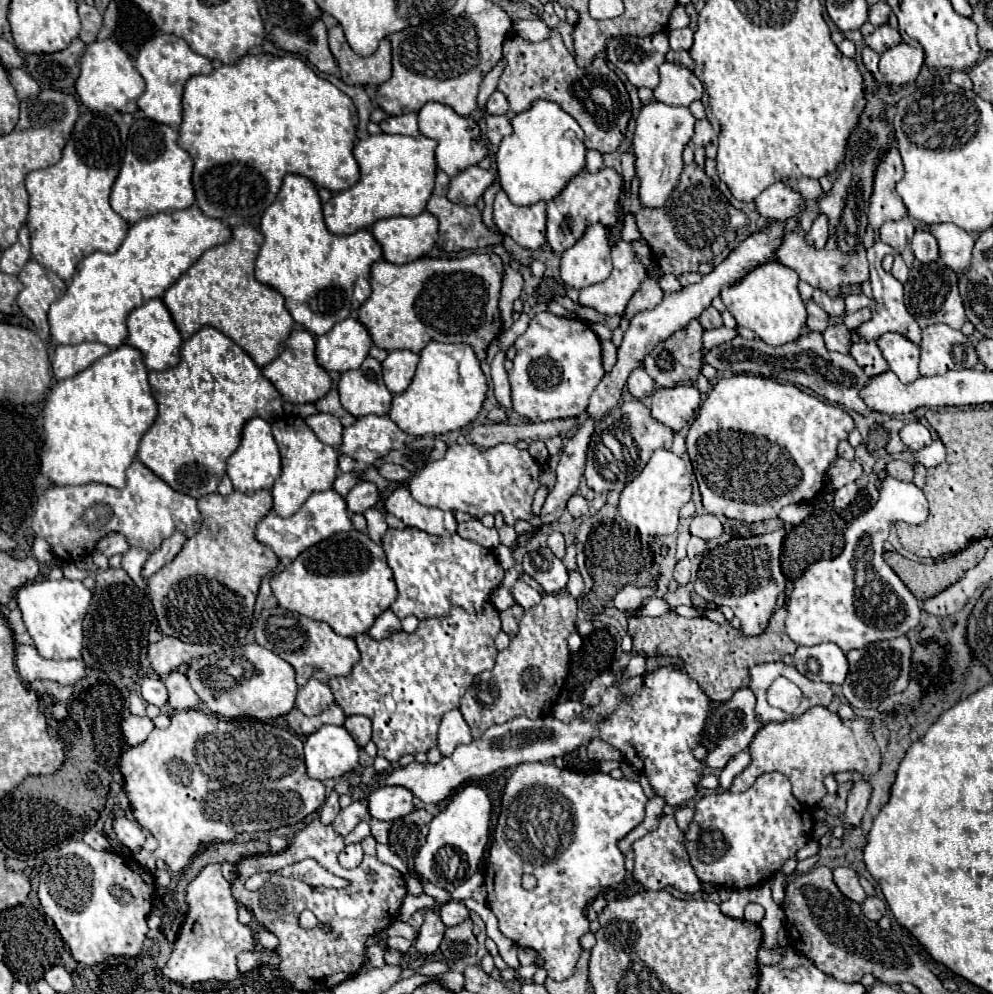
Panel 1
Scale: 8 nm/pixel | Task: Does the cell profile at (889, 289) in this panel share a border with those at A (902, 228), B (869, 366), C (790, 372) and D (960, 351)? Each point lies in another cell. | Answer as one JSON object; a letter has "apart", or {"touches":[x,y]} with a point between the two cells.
{"A":{"touches":[890,246]},"B":{"touches":[863,339]},"C":"apart","D":{"touches":[921,337]}}

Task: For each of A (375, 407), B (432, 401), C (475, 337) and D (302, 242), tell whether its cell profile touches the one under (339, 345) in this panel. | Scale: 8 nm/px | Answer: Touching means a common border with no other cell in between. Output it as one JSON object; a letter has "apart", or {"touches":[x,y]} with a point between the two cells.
{"A":{"touches":[355,368]},"B":"apart","C":{"touches":[366,328]},"D":{"touches":[335,324]}}

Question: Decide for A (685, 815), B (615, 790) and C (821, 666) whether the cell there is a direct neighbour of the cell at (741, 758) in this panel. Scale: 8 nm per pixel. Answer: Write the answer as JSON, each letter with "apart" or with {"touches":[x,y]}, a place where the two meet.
{"A":"apart","B":"apart","C":"apart"}

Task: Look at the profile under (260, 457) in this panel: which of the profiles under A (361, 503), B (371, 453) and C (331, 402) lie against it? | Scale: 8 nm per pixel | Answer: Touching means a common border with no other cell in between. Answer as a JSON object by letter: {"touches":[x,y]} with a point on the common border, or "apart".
{"A":"apart","B":"apart","C":"apart"}

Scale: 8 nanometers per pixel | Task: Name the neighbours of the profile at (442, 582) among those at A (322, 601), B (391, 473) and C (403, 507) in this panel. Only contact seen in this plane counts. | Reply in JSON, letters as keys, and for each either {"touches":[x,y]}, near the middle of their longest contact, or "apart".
{"A":{"touches":[392,574]},"B":"apart","C":{"touches":[426,532]}}

